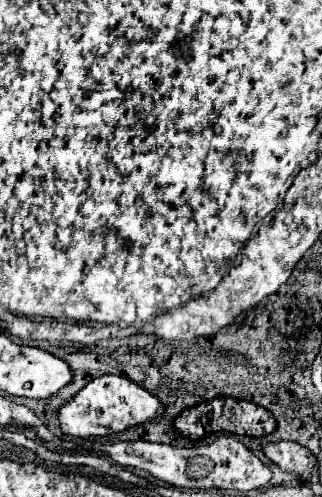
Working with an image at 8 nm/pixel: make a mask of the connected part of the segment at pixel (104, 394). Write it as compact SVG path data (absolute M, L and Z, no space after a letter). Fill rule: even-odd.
M99 376L83 386L73 398L69 398L57 412L59 426L63 434L71 436L107 436L111 432L125 430L143 422L151 422L163 414L161 402L149 394L145 388L137 386L125 376Z

